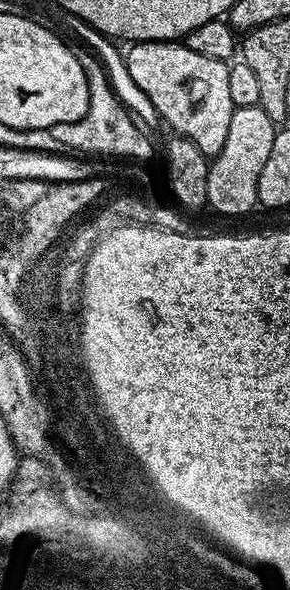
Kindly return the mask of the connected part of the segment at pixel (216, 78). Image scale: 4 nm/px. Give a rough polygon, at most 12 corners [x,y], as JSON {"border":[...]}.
{"border":[[178,41],[129,46],[126,73],[207,159],[228,139],[230,65]]}

